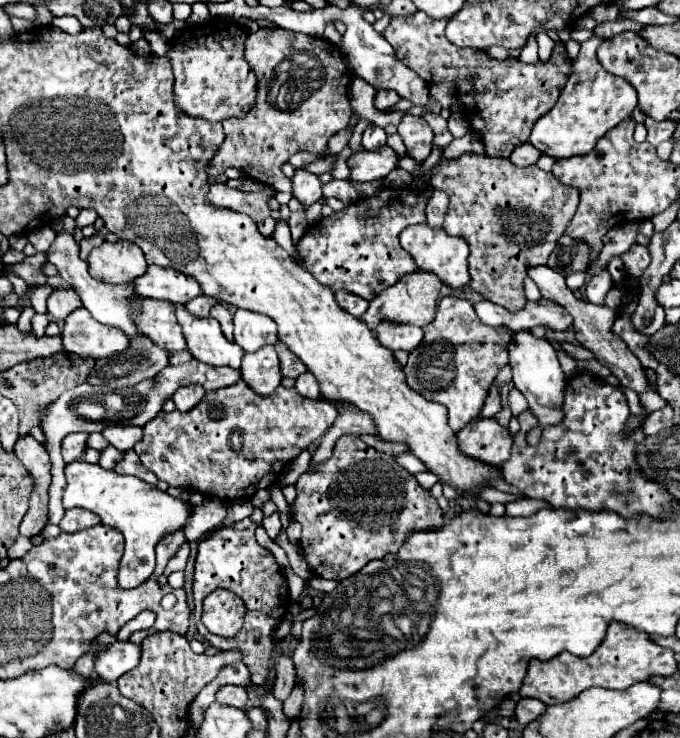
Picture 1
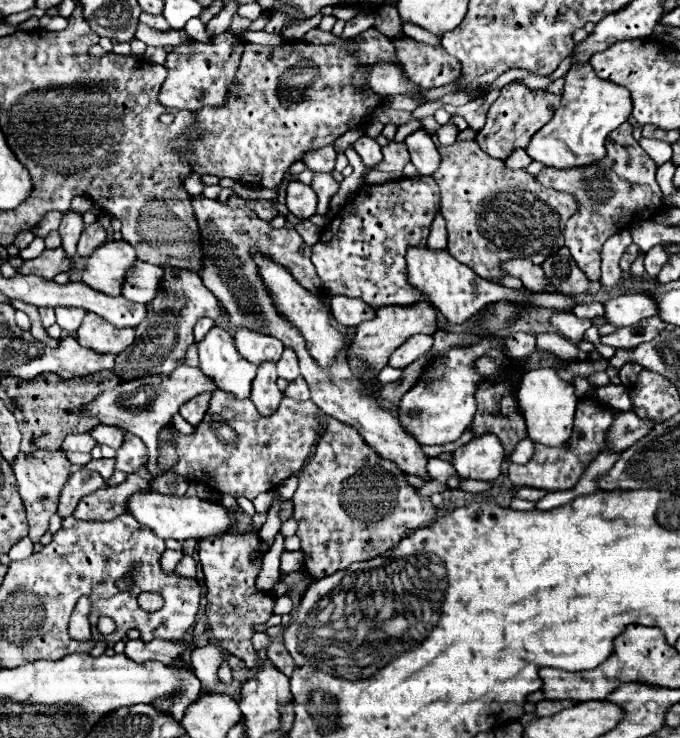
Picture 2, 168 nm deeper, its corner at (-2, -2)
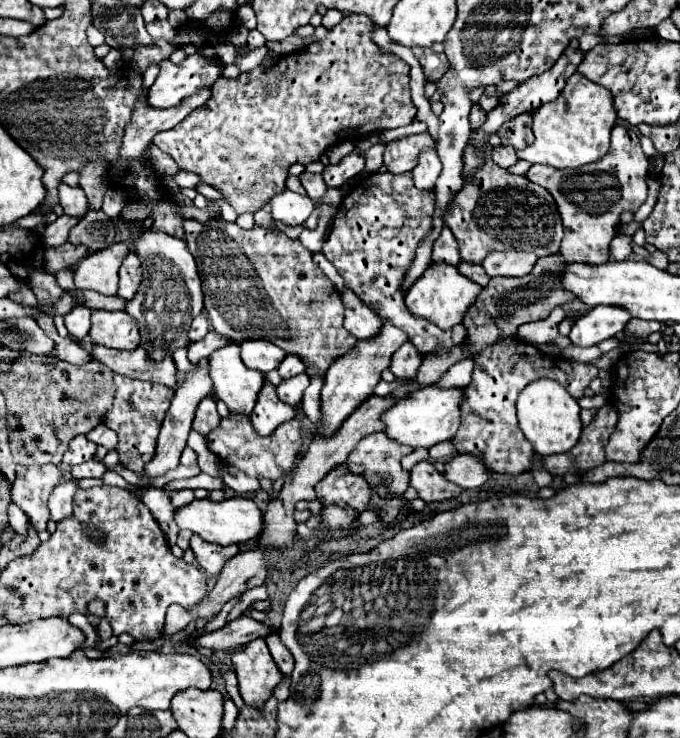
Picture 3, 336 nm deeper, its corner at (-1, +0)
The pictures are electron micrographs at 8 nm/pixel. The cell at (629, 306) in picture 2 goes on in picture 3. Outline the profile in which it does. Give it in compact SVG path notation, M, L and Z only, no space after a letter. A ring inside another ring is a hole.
M595 306L587 314L583 314L583 318L575 320L569 340L573 346L581 346L581 348L595 346L621 332L627 320L631 320L631 314L627 314L627 310L623 308Z

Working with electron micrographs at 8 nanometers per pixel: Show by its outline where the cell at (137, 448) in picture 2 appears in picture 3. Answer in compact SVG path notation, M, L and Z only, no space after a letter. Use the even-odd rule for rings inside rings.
M119 374L113 376L113 382L115 382L115 398L113 398L111 410L105 412L103 422L111 430L115 430L119 436L119 444L117 444L119 462L133 472L143 474L143 464L147 464L155 454L155 442L159 436L159 428L171 404L171 398L175 396L175 390L161 386L161 384L133 380L133 378L119 376Z

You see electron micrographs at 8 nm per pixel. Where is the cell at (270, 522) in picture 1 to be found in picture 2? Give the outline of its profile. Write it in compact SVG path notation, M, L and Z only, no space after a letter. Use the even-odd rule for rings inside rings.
M278 534L272 548L262 558L262 572L256 580L258 590L270 592L280 582L280 554L284 552L284 536Z

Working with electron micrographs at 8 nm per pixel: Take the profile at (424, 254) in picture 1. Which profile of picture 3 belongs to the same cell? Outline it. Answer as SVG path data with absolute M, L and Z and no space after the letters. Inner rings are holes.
M431 264L427 268L427 272L409 288L409 292L405 296L405 304L411 314L433 322L441 330L449 330L463 320L463 314L467 312L471 302L475 302L479 292L481 292L481 286L471 282L469 278L461 276L455 266Z

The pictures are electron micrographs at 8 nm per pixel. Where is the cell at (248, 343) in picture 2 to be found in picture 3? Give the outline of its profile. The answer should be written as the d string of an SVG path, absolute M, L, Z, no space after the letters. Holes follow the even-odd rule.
M245 340L241 342L241 358L247 368L259 370L267 374L269 370L275 370L279 362L285 358L285 350L279 350L273 342L267 340Z

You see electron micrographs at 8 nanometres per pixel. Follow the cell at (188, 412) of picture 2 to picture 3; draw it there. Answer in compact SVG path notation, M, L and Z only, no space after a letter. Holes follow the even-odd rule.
M203 398L203 402L197 406L195 412L195 420L193 420L193 430L207 436L211 430L215 430L215 426L219 426L221 418L217 414L215 402L211 398Z

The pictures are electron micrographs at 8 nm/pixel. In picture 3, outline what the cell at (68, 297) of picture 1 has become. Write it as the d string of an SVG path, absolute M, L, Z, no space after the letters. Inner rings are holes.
M85 306L73 308L69 314L65 314L65 326L71 336L85 338L91 328L91 310L87 310Z

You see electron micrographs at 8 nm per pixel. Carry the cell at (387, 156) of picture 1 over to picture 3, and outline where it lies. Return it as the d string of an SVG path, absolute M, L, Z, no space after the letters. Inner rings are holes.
M413 134L395 142L389 142L385 146L385 166L393 174L409 172L417 166L419 154L427 148L435 148L437 142L431 138L431 134Z

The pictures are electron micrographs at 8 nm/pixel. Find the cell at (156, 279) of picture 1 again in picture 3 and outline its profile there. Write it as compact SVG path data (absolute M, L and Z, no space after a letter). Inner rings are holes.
M131 252L125 260L123 266L119 268L119 296L123 300L131 300L139 288L141 282L141 260Z

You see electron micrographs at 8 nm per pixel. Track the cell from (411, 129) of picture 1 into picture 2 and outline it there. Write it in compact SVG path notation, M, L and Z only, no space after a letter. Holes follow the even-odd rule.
M420 128L420 130L412 132L410 136L406 136L404 142L408 146L412 164L416 166L420 176L432 176L440 164L440 156L438 156L432 134L426 132L424 128Z

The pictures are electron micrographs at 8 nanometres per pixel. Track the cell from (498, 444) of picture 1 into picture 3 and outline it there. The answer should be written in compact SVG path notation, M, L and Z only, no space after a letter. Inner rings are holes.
M457 454L453 456L447 464L445 464L445 472L443 476L461 486L463 490L473 490L473 488L479 488L481 484L485 484L485 480L489 478L487 476L487 468L481 460L469 456L469 454Z

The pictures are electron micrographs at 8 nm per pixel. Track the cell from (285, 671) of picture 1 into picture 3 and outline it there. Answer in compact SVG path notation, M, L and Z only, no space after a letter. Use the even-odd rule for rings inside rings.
M277 634L267 636L267 646L269 646L271 656L273 656L277 668L281 670L281 674L289 676L291 670L293 670L293 658L291 658L291 652L279 642L279 636L277 636Z

